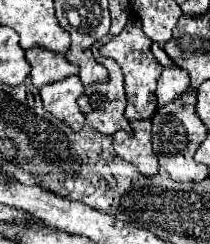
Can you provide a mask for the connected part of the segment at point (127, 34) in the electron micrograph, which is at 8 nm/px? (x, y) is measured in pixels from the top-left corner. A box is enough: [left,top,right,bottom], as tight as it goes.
[101,19,161,121]

